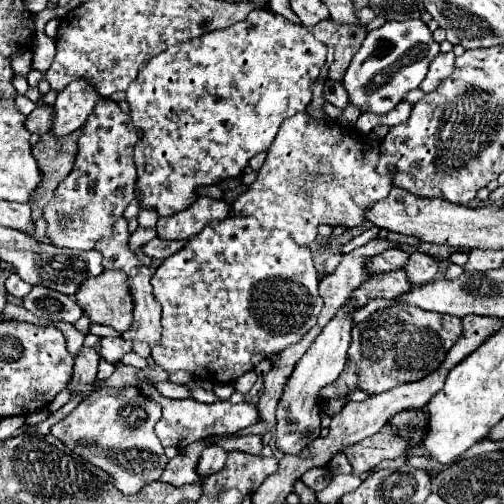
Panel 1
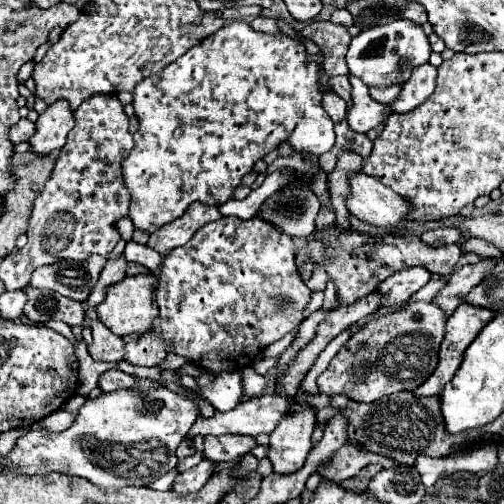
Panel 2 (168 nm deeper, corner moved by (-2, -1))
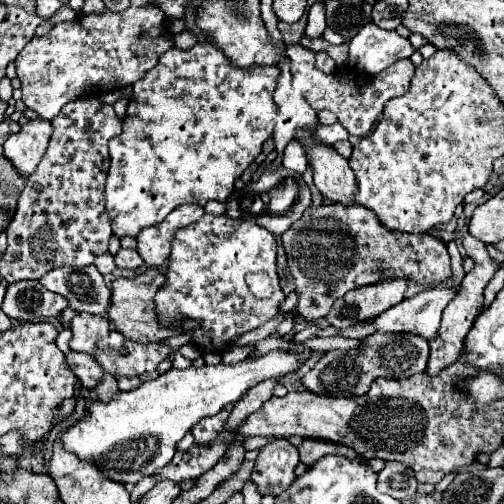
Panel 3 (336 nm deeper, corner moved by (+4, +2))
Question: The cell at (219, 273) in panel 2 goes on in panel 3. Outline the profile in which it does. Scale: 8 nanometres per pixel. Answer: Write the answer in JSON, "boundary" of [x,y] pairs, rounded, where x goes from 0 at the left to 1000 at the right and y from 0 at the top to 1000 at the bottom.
{"boundary":[[[405,425],[389,444],[365,448],[341,476],[341,504],[333,512],[329,567],[310,583],[310,619],[325,647],[361,639],[369,631],[393,635],[397,647],[373,659],[385,683],[409,698],[444,702],[468,667],[496,659],[552,623],[552,603],[563,583],[548,544],[548,472],[504,437],[460,437],[452,429]]]}

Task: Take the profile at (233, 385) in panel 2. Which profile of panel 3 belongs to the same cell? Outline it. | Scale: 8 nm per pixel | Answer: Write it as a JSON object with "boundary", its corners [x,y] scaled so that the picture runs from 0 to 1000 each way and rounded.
{"boundary":[[[540,694],[512,710],[484,710],[480,718],[468,718],[468,722],[437,718],[429,726],[397,726],[397,730],[377,726],[369,734],[341,730],[329,742],[313,746],[310,754],[282,758],[278,770],[270,770],[262,778],[234,778],[234,786],[214,802],[187,794],[179,806],[179,821],[171,829],[155,833],[147,845],[139,845],[123,861],[127,889],[135,897],[147,897],[151,905],[159,905],[163,913],[183,909],[190,917],[194,933],[206,937],[206,944],[214,944],[218,952],[230,952],[242,960],[270,960],[274,952],[306,940],[306,933],[329,925],[341,913],[341,905],[349,897],[349,881],[365,869],[369,857],[377,857],[377,849],[385,841],[393,841],[397,829],[421,825],[421,821],[437,817],[444,806],[472,798],[496,770],[504,770],[520,754],[560,750],[575,738],[587,738],[607,714],[619,710],[619,702],[623,698],[587,702],[587,698],[571,698],[571,694]]]}

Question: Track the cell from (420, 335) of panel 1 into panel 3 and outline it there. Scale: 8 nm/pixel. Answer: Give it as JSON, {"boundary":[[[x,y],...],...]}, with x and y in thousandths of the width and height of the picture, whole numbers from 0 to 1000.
{"boundary":[[[738,663],[710,694],[655,694],[639,706],[627,726],[603,742],[599,766],[623,782],[639,786],[698,786],[726,782],[746,750],[810,750],[817,742],[841,738],[849,722],[849,679],[817,663]]]}

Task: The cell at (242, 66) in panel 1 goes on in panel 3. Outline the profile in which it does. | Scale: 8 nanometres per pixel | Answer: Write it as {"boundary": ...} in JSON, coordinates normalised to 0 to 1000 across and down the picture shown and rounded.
{"boundary":[[[393,83],[381,99],[365,103],[353,95],[341,95],[333,103],[325,103],[325,111],[317,111],[313,127],[290,143],[290,151],[282,159],[274,159],[262,175],[262,194],[254,202],[254,218],[250,218],[250,234],[242,238],[242,266],[234,274],[222,274],[214,282],[218,294],[218,337],[214,337],[214,357],[210,357],[210,421],[222,437],[222,460],[234,472],[246,468],[274,468],[282,452],[317,444],[345,413],[353,413],[357,405],[393,405],[405,409],[413,397],[433,397],[433,401],[448,401],[452,385],[464,373],[464,357],[496,329],[496,321],[504,321],[504,313],[520,302],[520,286],[524,278],[532,278],[540,270],[544,258],[544,230],[552,222],[552,210],[540,198],[544,175],[548,175],[548,155],[552,155],[552,135],[548,131],[504,131],[496,139],[476,139],[464,135],[452,115],[425,95],[417,83]]]}

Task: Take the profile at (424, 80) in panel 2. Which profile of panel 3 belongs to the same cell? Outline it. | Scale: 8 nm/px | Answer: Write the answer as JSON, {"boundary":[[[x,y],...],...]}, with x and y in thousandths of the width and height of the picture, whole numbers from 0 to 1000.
{"boundary":[[[595,87],[571,91],[571,115],[579,119],[575,143],[579,143],[579,175],[595,179],[607,202],[631,222],[631,218],[655,218],[667,226],[671,242],[698,266],[698,270],[726,270],[750,230],[758,226],[758,210],[786,190],[798,190],[813,175],[813,159],[821,147],[821,127],[813,119],[790,119],[790,127],[778,127],[778,135],[766,135],[750,147],[702,147],[694,135],[671,135],[659,147],[643,147],[623,131],[623,103],[599,95]]]}

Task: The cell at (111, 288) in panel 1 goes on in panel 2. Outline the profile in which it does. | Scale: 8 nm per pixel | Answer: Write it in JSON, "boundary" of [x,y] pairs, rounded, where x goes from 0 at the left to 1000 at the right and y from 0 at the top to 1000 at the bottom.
{"boundary":[[[294,542],[294,546],[270,546],[270,550],[246,550],[242,558],[218,565],[210,573],[210,589],[206,597],[190,609],[190,625],[194,633],[234,669],[250,669],[262,661],[290,661],[306,633],[313,629],[313,605],[306,593],[306,577],[310,577],[310,562],[313,554]]]}

